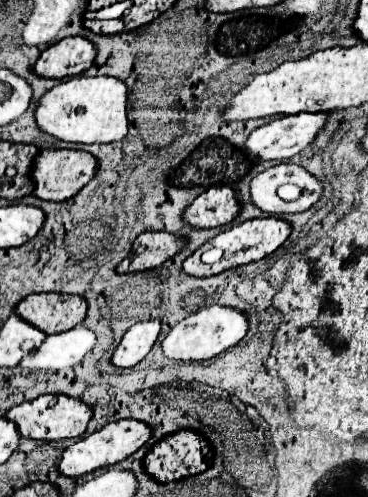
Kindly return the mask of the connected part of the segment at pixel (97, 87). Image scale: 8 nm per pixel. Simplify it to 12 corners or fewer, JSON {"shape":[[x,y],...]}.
{"shape":[[73,76],[35,108],[41,132],[79,144],[127,134],[127,86]]}

